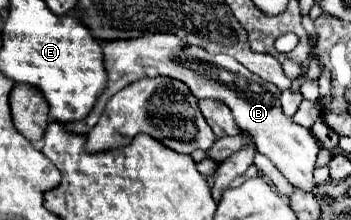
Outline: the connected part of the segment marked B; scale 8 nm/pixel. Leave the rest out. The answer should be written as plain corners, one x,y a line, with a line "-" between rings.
169,32
145,34
139,38
131,38
131,40
105,40
101,42
101,46
103,46
105,72
107,72
107,86
105,86
105,92
99,94
97,104
87,114
87,118
81,122
69,124
73,132
83,132
83,134
89,132
97,124
99,116
103,114
103,108
109,102
109,98
121,88
125,88
127,84
131,84
133,80
143,78
143,76
155,76
155,74
169,76
169,78
185,82
197,98
211,98
211,100
217,100
229,106
237,126
253,138
257,150
265,154
293,186
299,186
311,192
311,188
315,186
313,168
317,162
319,146
315,144
307,128
299,126
293,120
293,116
287,116
283,112
281,102
279,102
281,90
275,88
275,84
265,82
253,72
247,72
247,68
243,68
231,56
209,54
209,52
203,52
203,48
183,46
179,36
169,34

